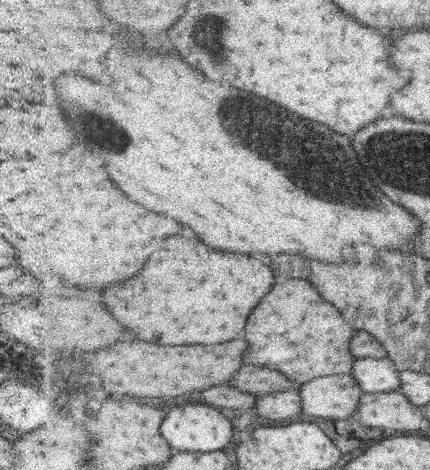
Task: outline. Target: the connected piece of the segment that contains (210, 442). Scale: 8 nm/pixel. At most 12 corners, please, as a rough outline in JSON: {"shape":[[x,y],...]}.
{"shape":[[173,405],[160,428],[174,450],[216,452],[234,420],[217,407]]}

